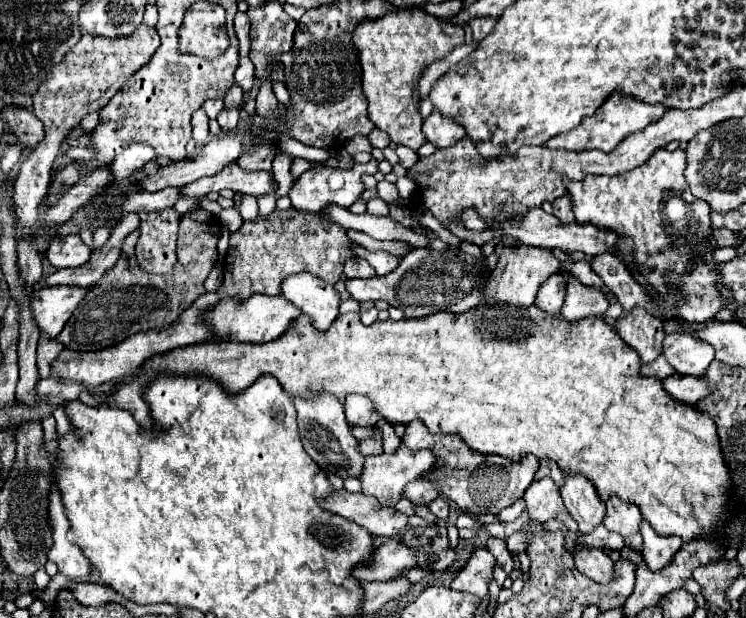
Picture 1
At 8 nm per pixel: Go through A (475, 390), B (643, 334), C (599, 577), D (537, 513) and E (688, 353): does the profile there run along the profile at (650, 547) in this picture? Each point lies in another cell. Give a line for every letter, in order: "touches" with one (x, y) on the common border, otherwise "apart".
A: touches (662, 535)
B: apart
C: apart
D: apart
E: apart

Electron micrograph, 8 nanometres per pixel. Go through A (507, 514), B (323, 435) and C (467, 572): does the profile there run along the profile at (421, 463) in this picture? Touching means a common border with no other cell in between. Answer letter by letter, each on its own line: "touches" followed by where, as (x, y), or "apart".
A: apart
B: touches (363, 468)
C: apart

